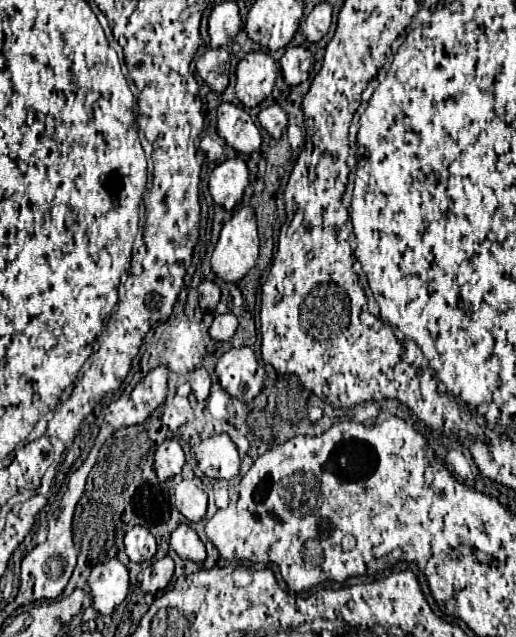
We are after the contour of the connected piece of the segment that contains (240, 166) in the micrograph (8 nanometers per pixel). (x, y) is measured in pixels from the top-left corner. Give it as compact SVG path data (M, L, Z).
M228 158L222 164L218 164L210 174L210 194L216 204L224 206L226 210L232 210L244 194L244 188L248 186L248 168L242 158Z

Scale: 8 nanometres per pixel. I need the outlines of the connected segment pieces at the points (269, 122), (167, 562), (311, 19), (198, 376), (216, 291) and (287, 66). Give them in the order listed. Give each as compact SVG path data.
M272 104L272 106L264 108L264 110L260 110L258 122L260 122L260 126L262 126L272 138L280 140L284 128L286 128L286 124L288 124L288 116L286 116L286 112L282 110L280 104Z
M164 556L162 560L156 560L142 572L140 588L144 592L158 592L164 590L174 574L174 560L170 556Z
M320 2L302 22L302 32L306 34L308 42L318 42L324 34L328 34L332 24L332 6L328 2Z
M196 368L190 374L190 386L192 386L192 394L196 396L196 400L204 400L210 394L210 374L206 368Z
M204 280L200 286L198 286L198 292L200 292L200 306L206 308L208 312L212 312L220 300L220 288L218 284L214 284L212 280Z
M288 46L284 56L280 58L280 66L282 66L282 74L286 84L294 86L300 84L304 80L308 80L308 70L314 64L314 56L310 54L308 48L304 46Z

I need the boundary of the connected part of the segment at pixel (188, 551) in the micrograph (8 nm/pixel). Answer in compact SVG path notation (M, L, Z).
M180 524L170 538L170 546L176 550L176 554L184 560L192 560L202 564L206 558L206 548L202 544L202 540L198 538L198 534L188 526L188 524Z

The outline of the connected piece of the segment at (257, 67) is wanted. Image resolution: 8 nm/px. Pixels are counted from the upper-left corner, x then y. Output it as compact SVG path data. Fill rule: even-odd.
M248 52L236 68L236 96L246 108L258 106L270 96L278 66L268 52Z

